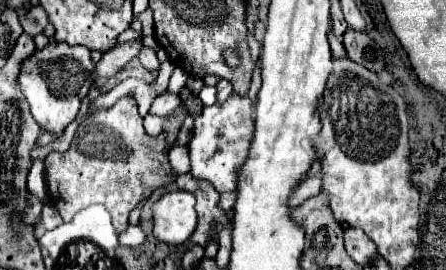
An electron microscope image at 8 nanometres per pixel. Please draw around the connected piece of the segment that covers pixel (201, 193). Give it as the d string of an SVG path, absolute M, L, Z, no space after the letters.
M191 172L177 176L177 178L175 178L175 182L177 182L177 186L179 186L181 190L189 190L189 192L193 192L193 194L195 194L195 198L197 198L199 224L197 224L197 228L195 228L195 232L193 232L193 236L187 240L187 248L193 248L195 244L207 246L207 238L209 238L209 236L213 236L213 238L217 240L217 236L215 236L215 226L217 226L217 224L225 224L225 222L227 222L225 212L223 212L223 210L219 210L219 206L217 206L217 202L219 202L219 192L217 192L209 182L205 182L205 180L193 180Z

